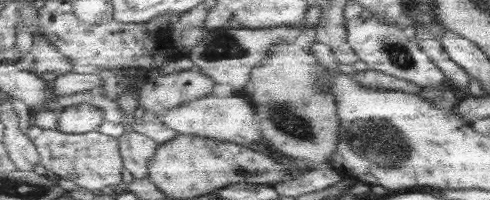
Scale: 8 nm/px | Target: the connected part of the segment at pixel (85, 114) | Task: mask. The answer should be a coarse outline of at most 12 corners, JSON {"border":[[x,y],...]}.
{"border":[[88,103],[60,112],[58,129],[94,132],[107,121],[103,109]]}

